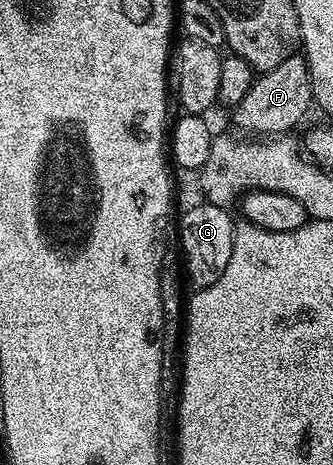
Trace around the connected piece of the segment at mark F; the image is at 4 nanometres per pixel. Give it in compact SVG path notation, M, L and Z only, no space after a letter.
M295 53L290 59L280 63L278 67L272 68L270 72L266 72L257 76L251 85L250 91L246 91L246 99L242 99L242 103L238 103L231 110L232 121L240 129L245 129L245 134L257 135L260 137L276 137L291 132L290 129L296 126L313 106L313 89L310 83L310 75L308 64L303 54Z

